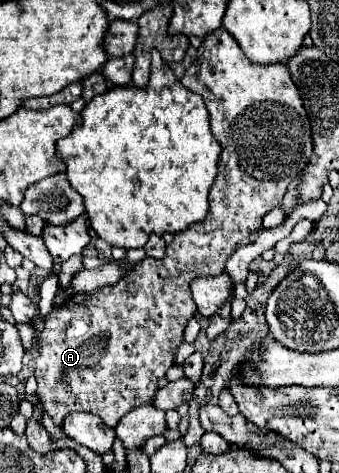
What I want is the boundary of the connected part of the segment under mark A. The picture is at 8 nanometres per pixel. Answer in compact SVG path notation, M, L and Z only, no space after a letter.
M223 27L203 37L201 47L197 49L197 69L187 69L181 83L185 89L203 97L209 111L211 133L221 145L217 163L219 173L209 191L209 213L201 223L175 233L175 239L167 245L163 259L147 261L145 257L141 265L137 263L135 269L127 271L117 283L93 293L71 297L69 301L53 307L43 319L45 327L39 337L43 347L35 359L35 379L39 383L37 397L41 397L45 413L49 413L57 425L61 425L61 419L71 411L87 411L99 415L105 425L115 427L129 409L153 401L157 381L175 363L185 325L197 313L189 283L195 277L225 273L225 261L229 255L237 249L237 245L261 229L265 213L281 205L287 185L293 177L297 177L313 153L309 119L287 67L283 63L251 63Z

